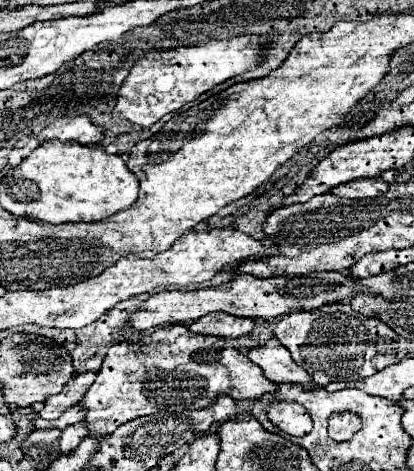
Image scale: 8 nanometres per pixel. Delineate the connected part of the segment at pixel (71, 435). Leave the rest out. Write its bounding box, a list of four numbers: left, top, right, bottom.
[61,421,89,455]

